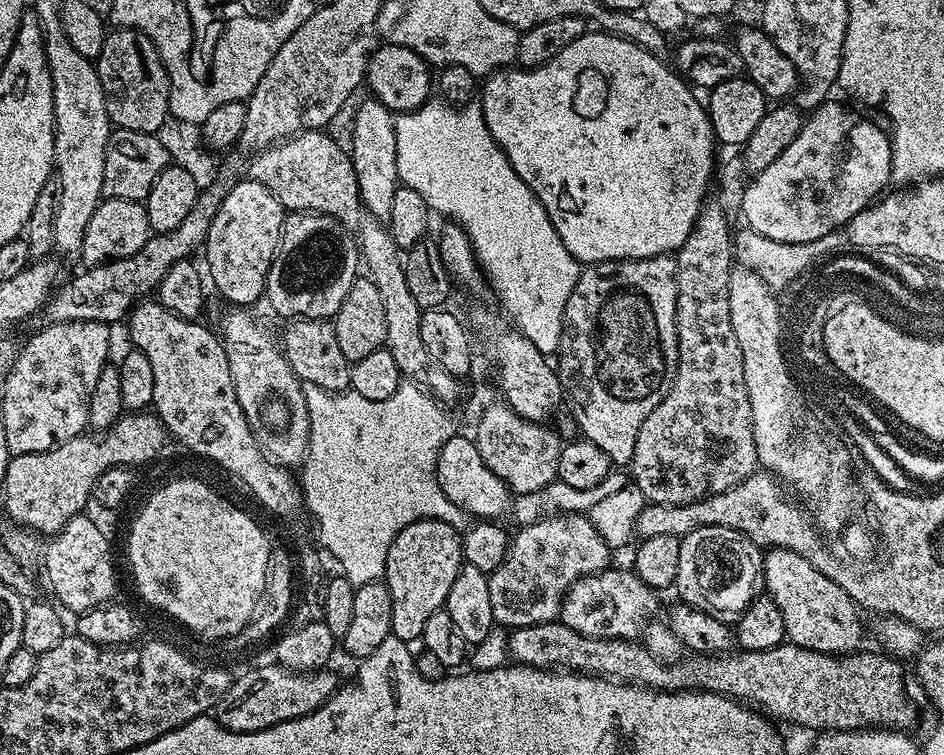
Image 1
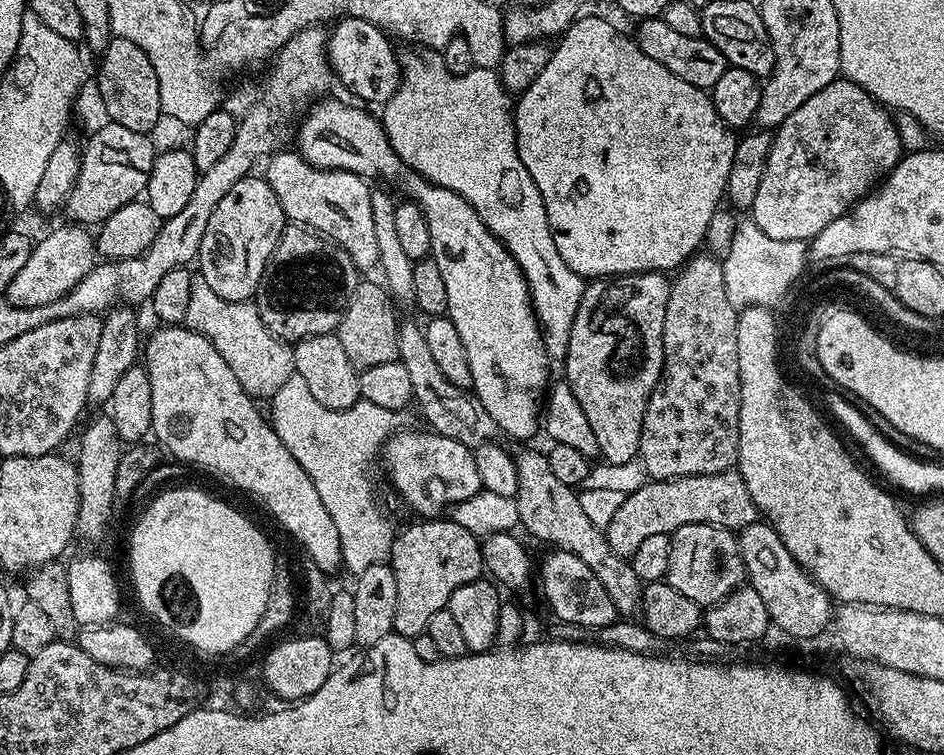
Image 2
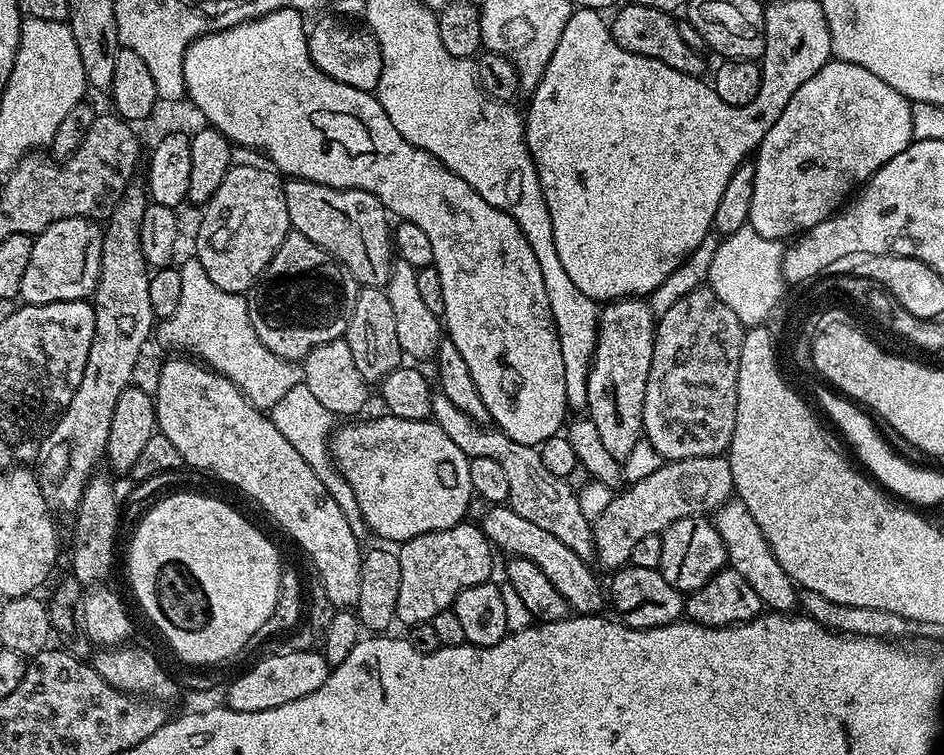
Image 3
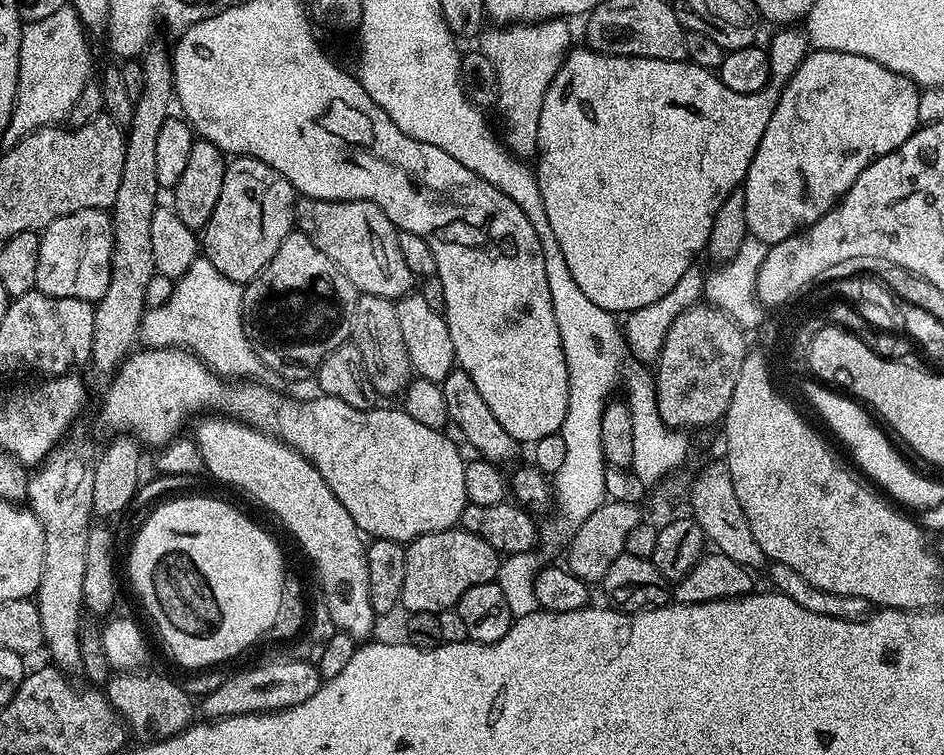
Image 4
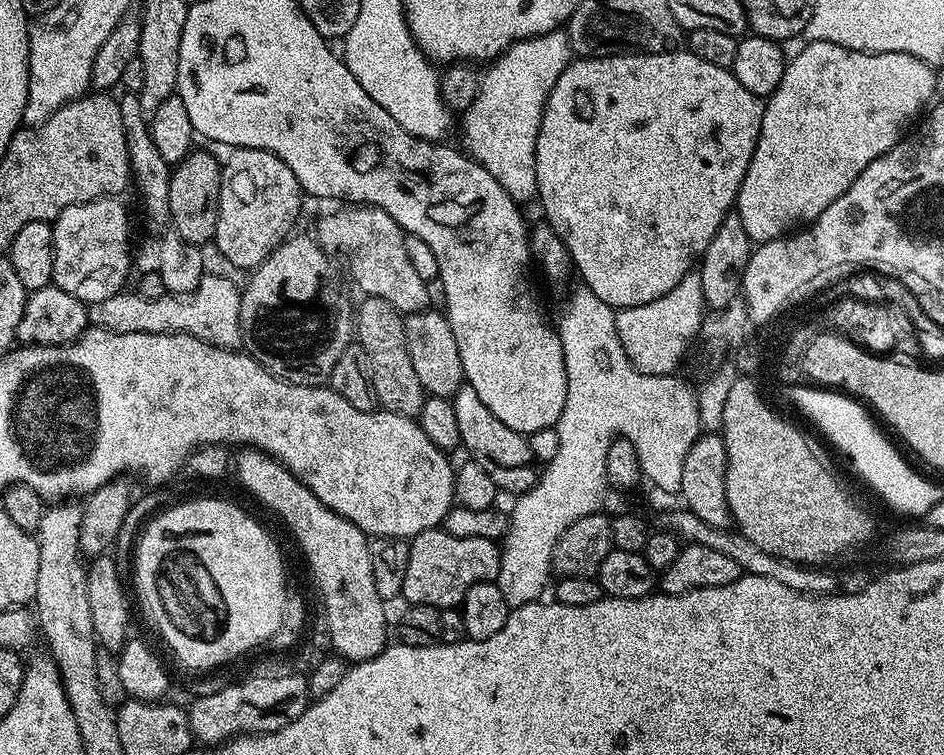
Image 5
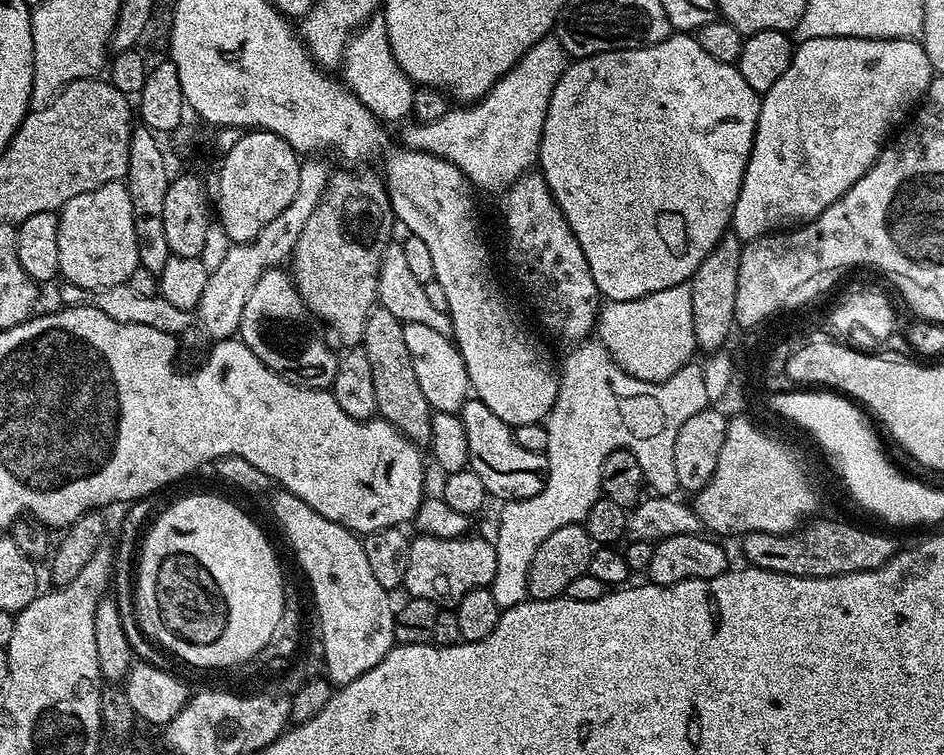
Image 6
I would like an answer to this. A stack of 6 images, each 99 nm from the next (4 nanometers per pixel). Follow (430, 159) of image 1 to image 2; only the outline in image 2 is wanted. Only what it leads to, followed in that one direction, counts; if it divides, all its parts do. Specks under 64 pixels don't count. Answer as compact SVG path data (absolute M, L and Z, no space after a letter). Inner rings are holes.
M416 51L420 52L408 52L399 57L402 73L400 85L382 105L384 133L388 135L388 141L400 160L430 183L454 190L466 198L470 206L474 206L478 218L486 222L488 229L511 252L528 283L532 309L536 311L542 325L544 349L549 357L563 358L570 342L574 314L582 302L586 280L570 270L566 262L562 262L562 254L558 254L558 246L554 246L554 234L550 230L542 194L538 186L534 186L530 170L526 170L526 166L522 166L522 158L518 158L513 97L505 92L499 75L491 68L475 67L466 74L455 76L446 70L439 51Z

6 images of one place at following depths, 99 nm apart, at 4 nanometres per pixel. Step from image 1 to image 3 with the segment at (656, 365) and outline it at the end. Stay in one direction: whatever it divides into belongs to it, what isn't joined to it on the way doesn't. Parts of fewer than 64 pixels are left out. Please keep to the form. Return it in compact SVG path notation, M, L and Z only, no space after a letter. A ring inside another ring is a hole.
M625 298L605 303L598 312L596 349L588 369L587 415L598 426L606 451L624 462L642 439L642 406L650 362L654 358L656 321L651 303L644 298Z

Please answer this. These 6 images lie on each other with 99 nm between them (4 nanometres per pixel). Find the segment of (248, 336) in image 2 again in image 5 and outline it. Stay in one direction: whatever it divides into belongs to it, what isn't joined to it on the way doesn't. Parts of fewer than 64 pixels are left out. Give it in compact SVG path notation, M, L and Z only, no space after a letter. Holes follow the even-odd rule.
M206 274L198 282L196 291L190 296L165 294L162 298L146 298L135 291L121 290L102 302L87 305L88 323L93 328L105 328L111 332L181 332L197 336L215 348L235 349L240 338L240 294L232 280L224 276Z

